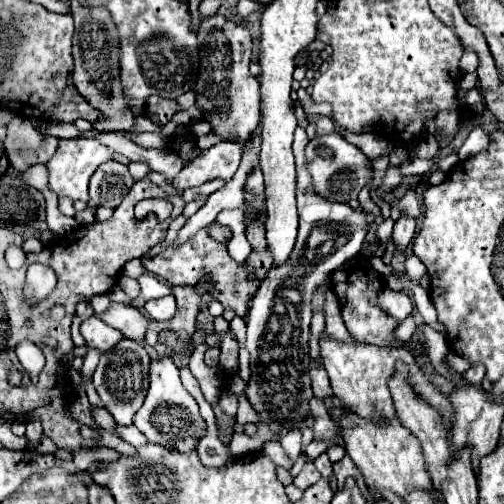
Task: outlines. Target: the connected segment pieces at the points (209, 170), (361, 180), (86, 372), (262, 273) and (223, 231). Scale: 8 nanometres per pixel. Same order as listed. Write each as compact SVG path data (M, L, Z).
M230 141L216 143L204 149L194 159L190 159L172 185L184 191L186 187L200 187L212 179L222 179L224 183L228 183L236 173L240 159L242 159L242 151L236 143Z
M332 133L324 137L314 137L306 145L306 169L312 175L312 187L314 193L338 203L348 203L350 199L356 199L360 189L364 187L368 179L368 157L352 143L348 143L344 137Z
M88 348L86 355L84 356L84 363L81 369L81 375L85 381L92 380L92 375L98 365L100 355L101 354L95 349Z
M268 249L264 251L264 253L252 253L250 257L248 257L248 265L252 267L252 273L256 275L256 279L258 279L258 283L266 277L266 273L270 271L270 267L272 267L272 255L268 253Z
M208 225L208 233L218 241L218 243L226 243L232 239L232 229L230 227L224 227L224 225Z

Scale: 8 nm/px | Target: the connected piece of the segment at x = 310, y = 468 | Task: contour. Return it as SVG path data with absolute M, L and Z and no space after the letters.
M308 461L308 463L302 467L302 471L294 477L294 485L296 485L298 489L308 489L308 487L314 485L316 481L320 481L320 473L318 473L318 469L314 467L312 461Z

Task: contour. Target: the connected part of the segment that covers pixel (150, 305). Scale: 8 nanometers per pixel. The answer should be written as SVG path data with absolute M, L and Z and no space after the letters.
M166 295L166 297L160 297L160 299L154 299L154 301L148 301L144 305L144 309L148 313L152 313L152 317L156 321L168 321L174 317L176 313L176 299L172 295Z

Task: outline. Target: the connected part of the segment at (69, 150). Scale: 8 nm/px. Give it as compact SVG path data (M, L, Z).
M96 137L60 139L60 145L58 145L54 157L50 159L50 163L46 163L46 169L48 169L48 187L58 197L70 197L74 201L76 199L88 201L88 179L98 169L98 165L102 165L108 159L114 159L114 155L118 155L118 153L114 149L102 145Z

